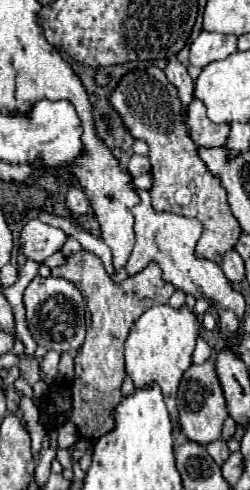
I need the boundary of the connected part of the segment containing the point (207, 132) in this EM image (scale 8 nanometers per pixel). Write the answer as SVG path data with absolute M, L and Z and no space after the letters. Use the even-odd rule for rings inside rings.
M193 100L187 110L187 128L189 136L197 146L223 146L229 134L229 124L215 124L205 114L205 104L201 100Z

